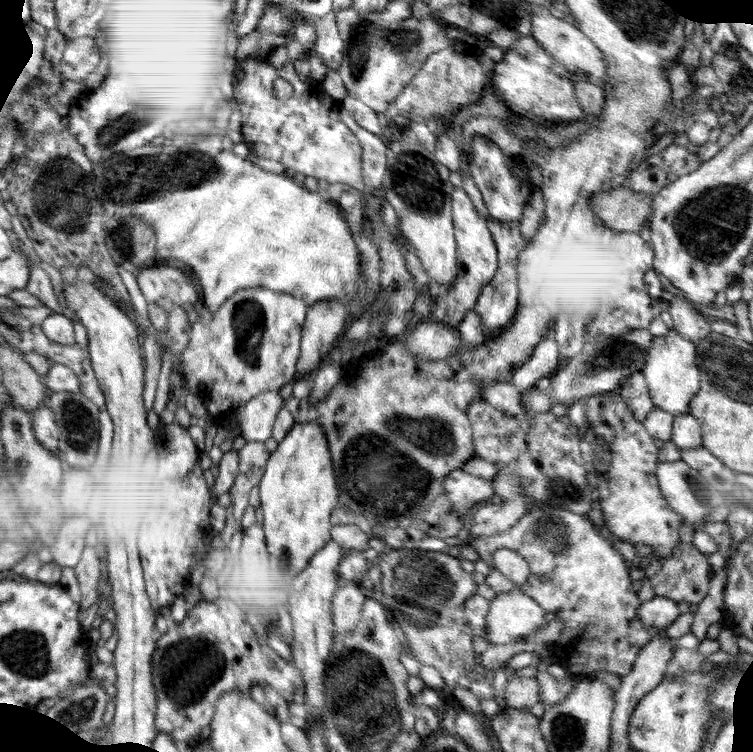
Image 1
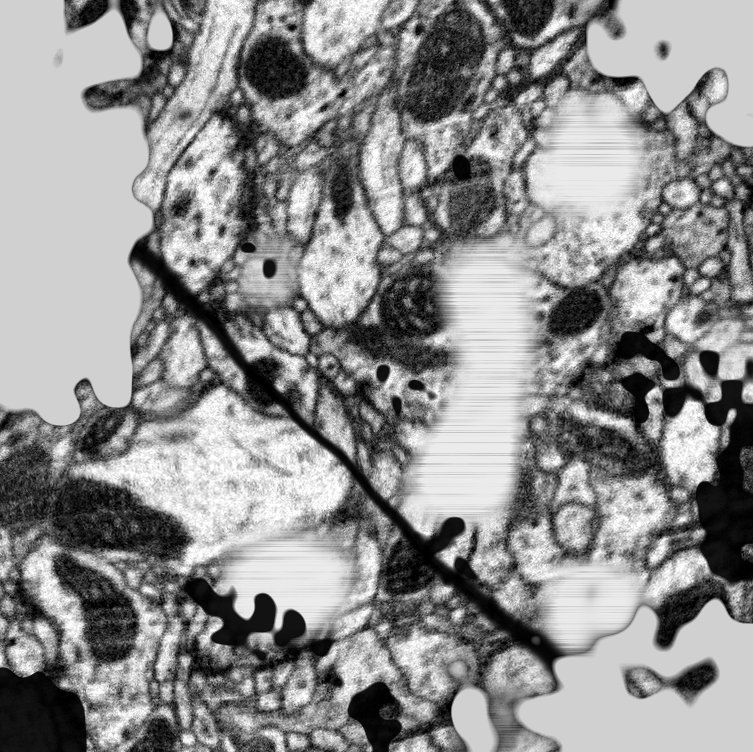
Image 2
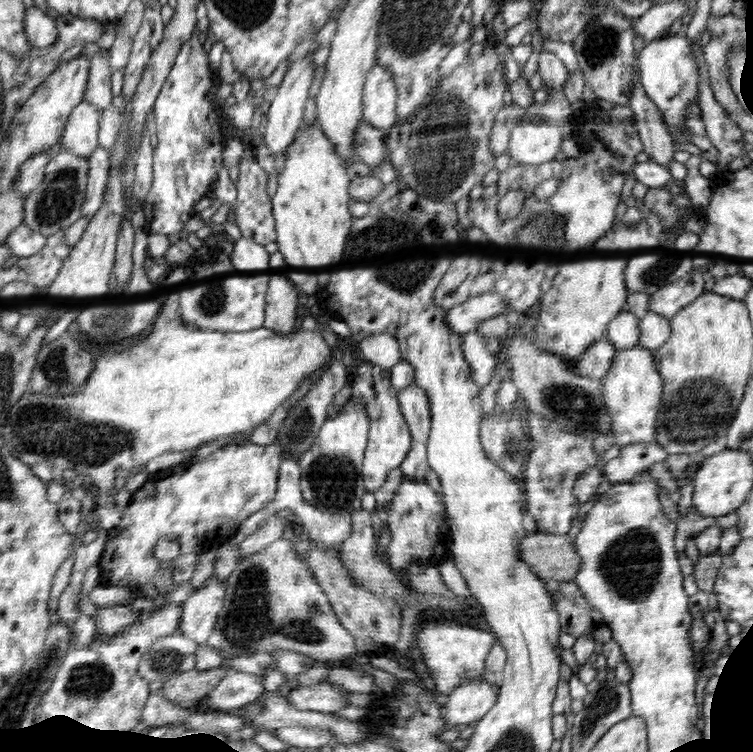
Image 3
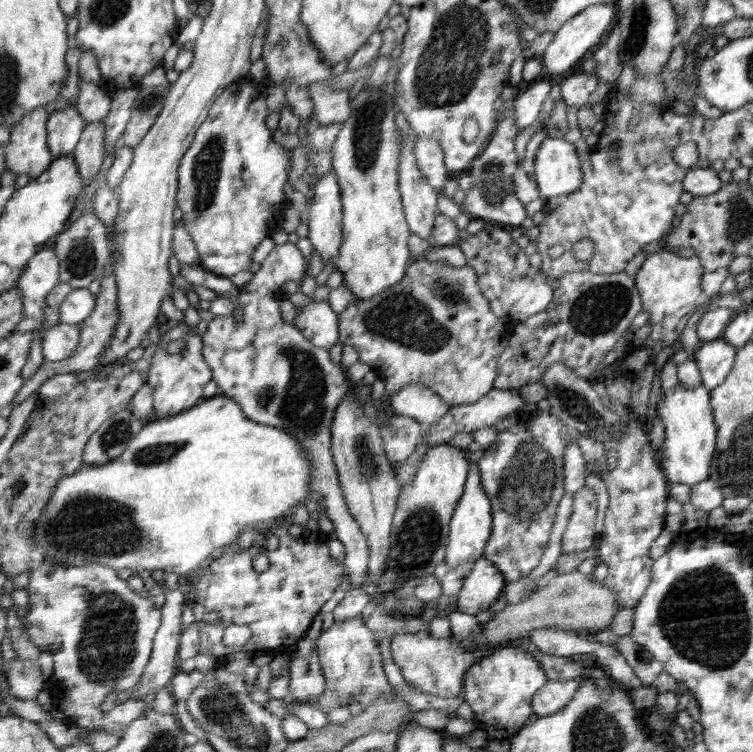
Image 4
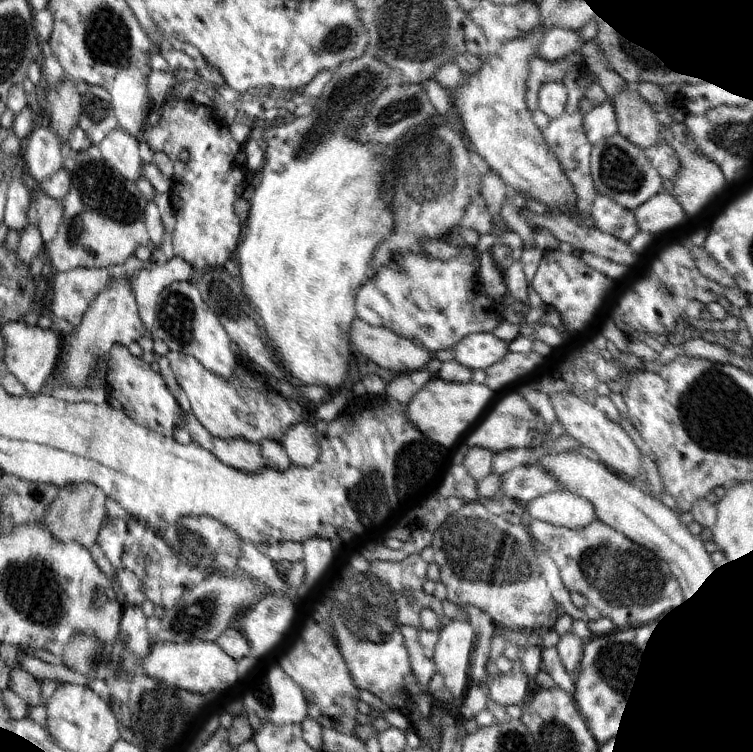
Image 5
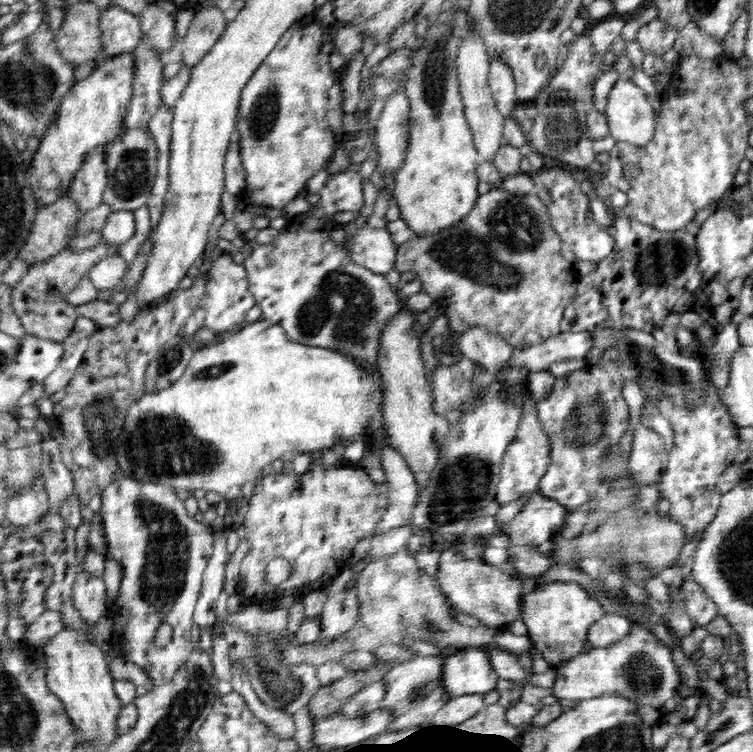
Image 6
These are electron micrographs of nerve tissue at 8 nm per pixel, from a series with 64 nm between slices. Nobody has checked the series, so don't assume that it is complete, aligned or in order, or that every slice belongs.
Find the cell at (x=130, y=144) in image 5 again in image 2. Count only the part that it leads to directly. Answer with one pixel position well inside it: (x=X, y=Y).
(x=300, y=688)

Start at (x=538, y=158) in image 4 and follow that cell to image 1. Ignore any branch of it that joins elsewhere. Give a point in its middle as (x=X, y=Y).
(x=515, y=614)

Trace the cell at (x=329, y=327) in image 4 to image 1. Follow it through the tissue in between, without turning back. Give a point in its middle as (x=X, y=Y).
(x=257, y=419)

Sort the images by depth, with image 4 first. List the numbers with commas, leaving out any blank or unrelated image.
4, 6, 2, 1, 3, 5

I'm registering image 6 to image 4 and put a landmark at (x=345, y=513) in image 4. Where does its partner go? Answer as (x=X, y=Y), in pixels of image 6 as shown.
(x=388, y=443)

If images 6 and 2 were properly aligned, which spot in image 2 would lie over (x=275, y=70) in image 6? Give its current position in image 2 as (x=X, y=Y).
(x=196, y=157)

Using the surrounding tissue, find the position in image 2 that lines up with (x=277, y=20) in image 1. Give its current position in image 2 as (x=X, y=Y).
(x=228, y=716)

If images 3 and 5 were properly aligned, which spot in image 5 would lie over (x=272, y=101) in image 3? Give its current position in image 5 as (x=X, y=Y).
(x=597, y=408)

